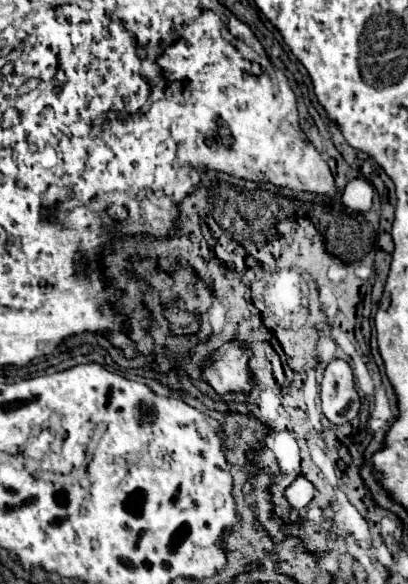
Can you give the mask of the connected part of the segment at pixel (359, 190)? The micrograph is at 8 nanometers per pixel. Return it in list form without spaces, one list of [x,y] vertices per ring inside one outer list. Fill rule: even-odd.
[[[354,178],[354,182],[348,182],[344,196],[340,196],[338,200],[358,212],[366,212],[372,206],[372,196],[372,184],[364,178]]]

